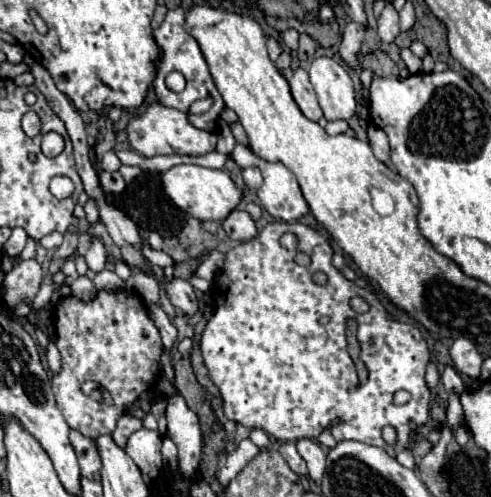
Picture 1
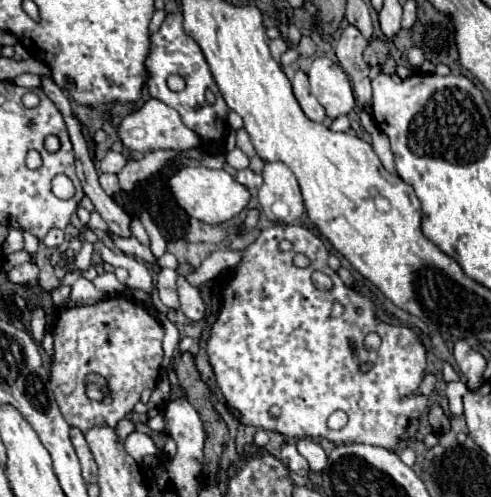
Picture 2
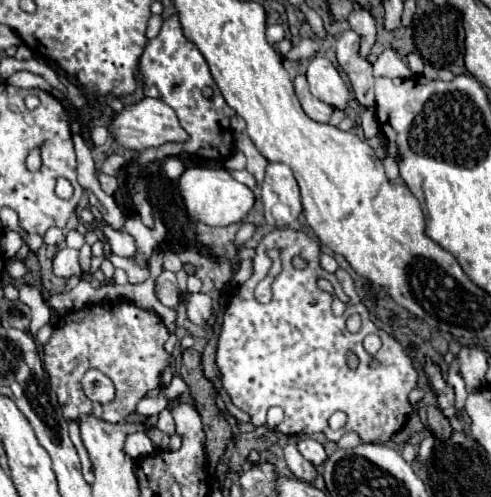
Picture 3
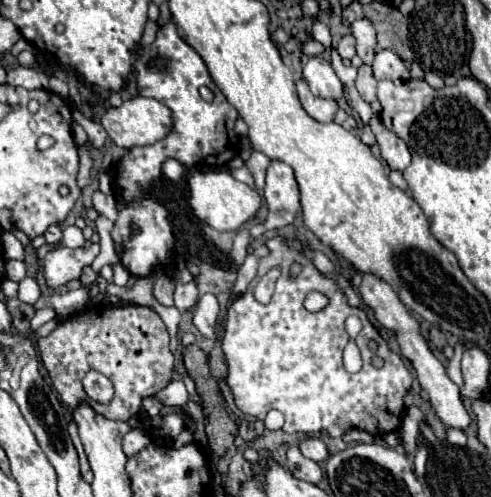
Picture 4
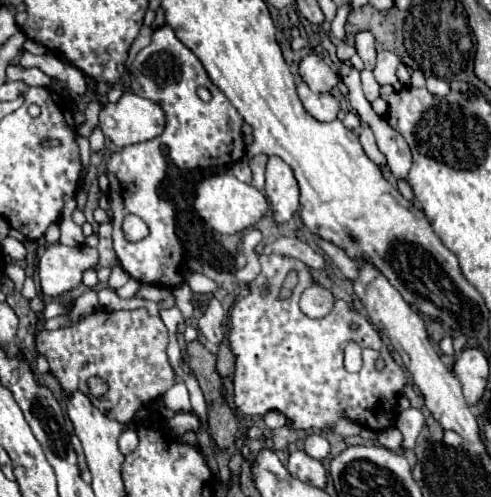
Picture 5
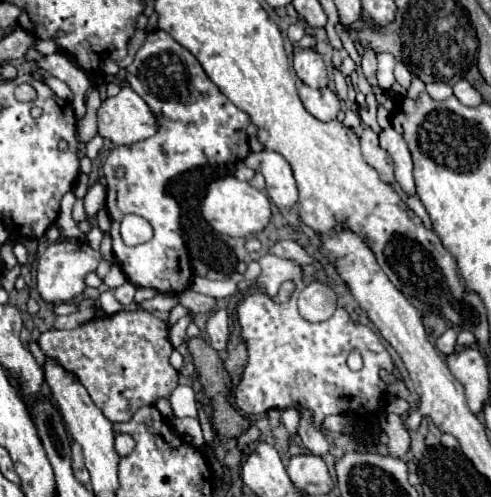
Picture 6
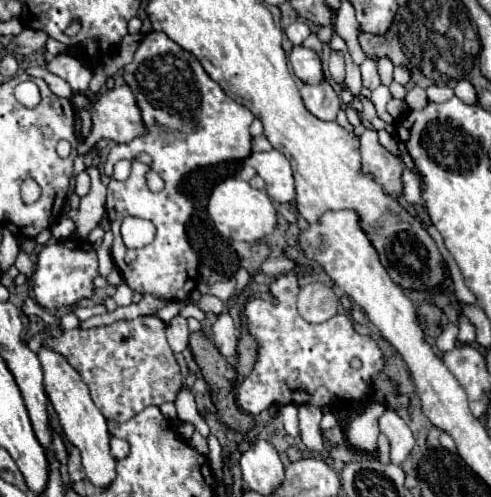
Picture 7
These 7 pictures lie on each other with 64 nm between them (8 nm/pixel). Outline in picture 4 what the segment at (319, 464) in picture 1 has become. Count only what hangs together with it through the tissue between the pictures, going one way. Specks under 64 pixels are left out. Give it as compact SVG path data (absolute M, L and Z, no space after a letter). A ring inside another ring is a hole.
M306 438L306 440L302 440L300 442L300 452L306 458L314 460L314 462L322 462L322 460L328 458L328 448L326 448L326 444L320 438Z

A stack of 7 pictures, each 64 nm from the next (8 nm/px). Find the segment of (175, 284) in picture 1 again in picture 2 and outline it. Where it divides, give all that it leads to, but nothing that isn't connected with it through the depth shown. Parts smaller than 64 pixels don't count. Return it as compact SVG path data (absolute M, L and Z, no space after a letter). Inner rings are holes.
M178 276L178 296L180 296L182 312L194 322L202 320L202 316L206 312L206 304L202 300L202 294L198 288L192 288L184 276Z

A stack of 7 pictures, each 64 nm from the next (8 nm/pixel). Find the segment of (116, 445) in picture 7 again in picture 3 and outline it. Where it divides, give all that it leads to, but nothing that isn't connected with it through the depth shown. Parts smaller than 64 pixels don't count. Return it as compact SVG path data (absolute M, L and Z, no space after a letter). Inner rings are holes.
M134 432L126 438L126 444L124 444L124 452L138 460L140 456L148 456L148 454L154 454L154 446L150 442L150 438L146 436L146 432Z

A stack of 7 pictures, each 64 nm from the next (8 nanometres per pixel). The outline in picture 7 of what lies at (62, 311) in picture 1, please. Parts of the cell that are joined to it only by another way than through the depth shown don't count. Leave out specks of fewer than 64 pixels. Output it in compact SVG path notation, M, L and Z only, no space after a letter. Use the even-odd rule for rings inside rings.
M138 316L132 322L114 322L92 330L66 330L60 338L48 338L44 346L60 352L82 374L94 404L108 420L130 420L148 406L174 402L184 386L184 376L166 342L164 322L158 316Z

